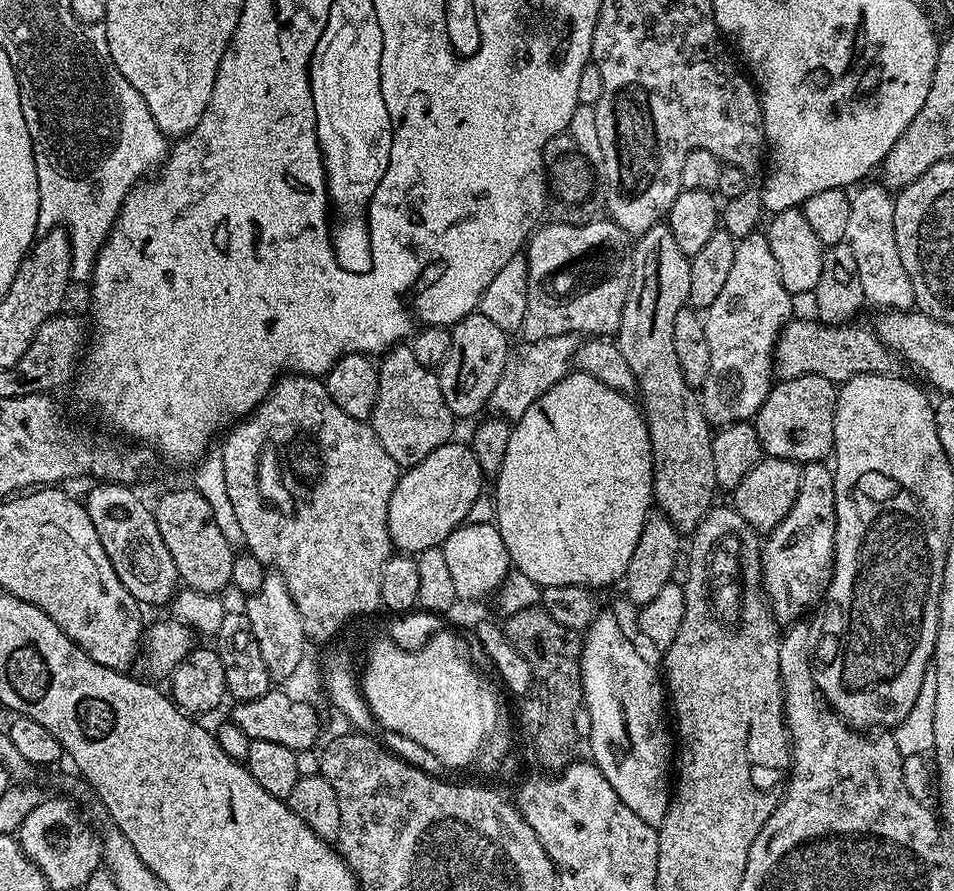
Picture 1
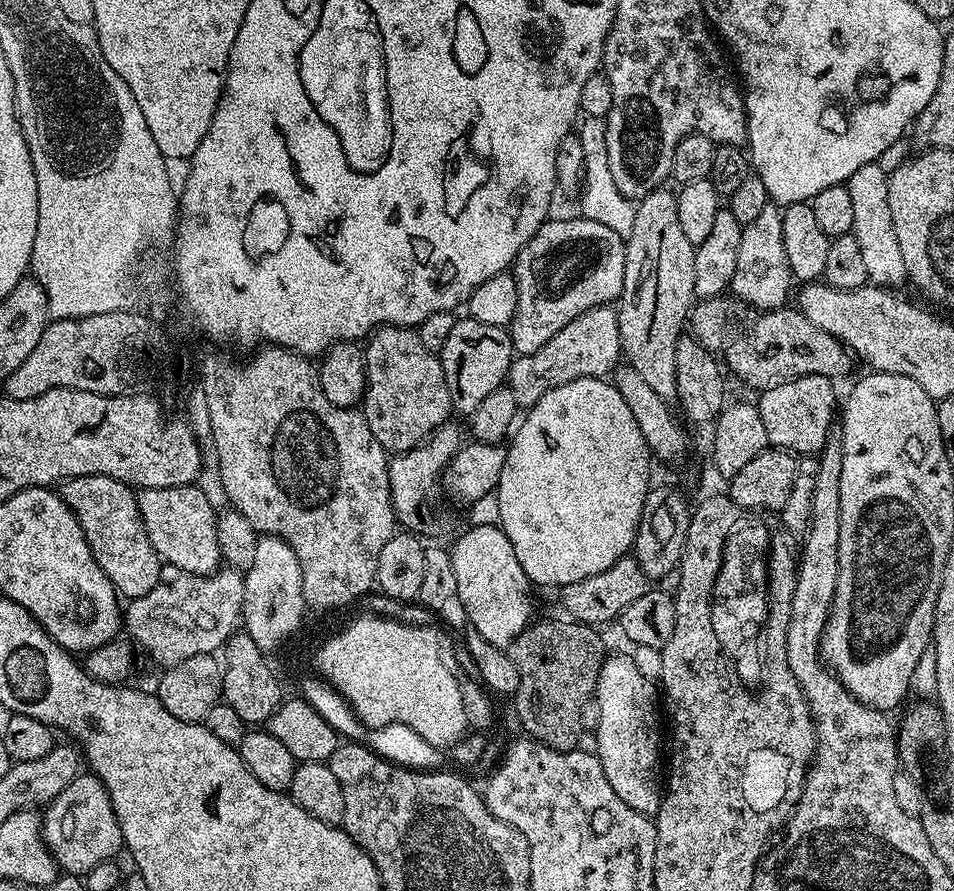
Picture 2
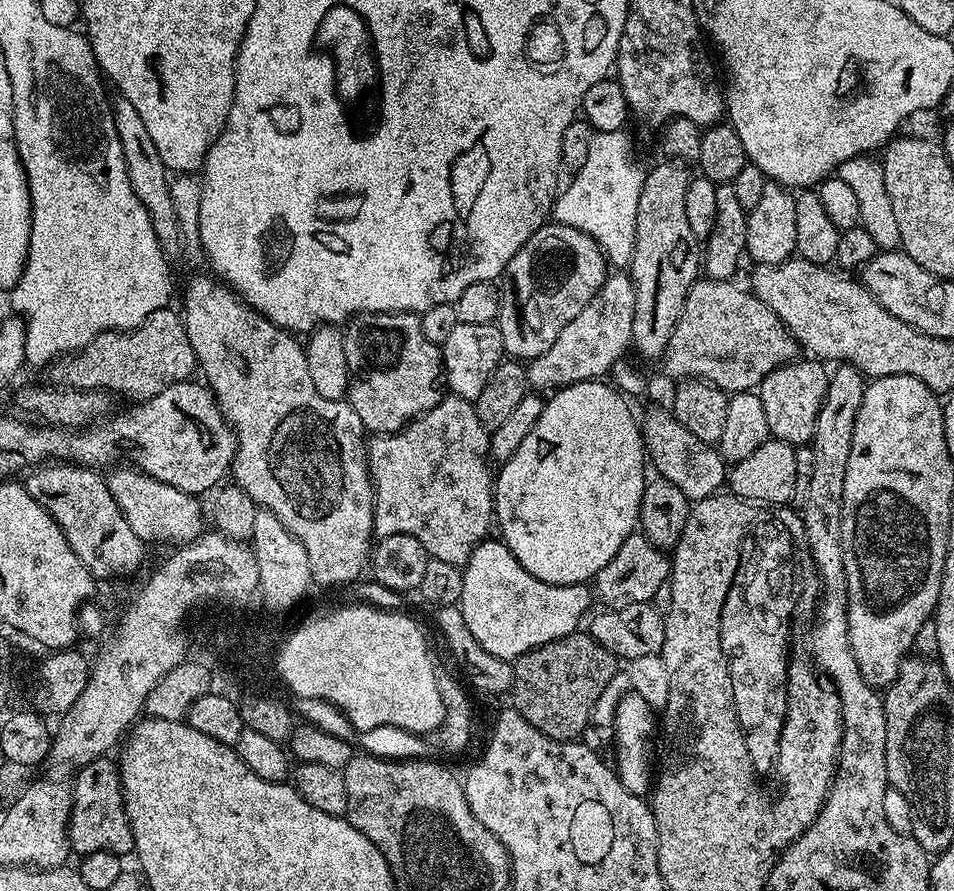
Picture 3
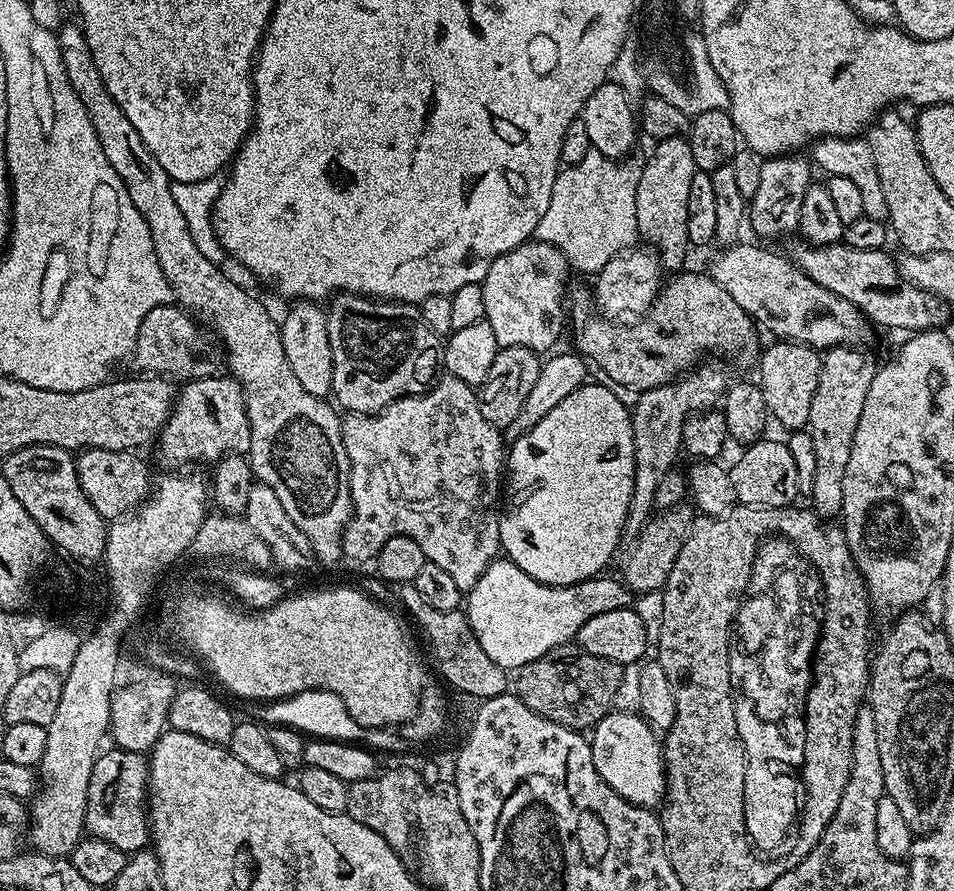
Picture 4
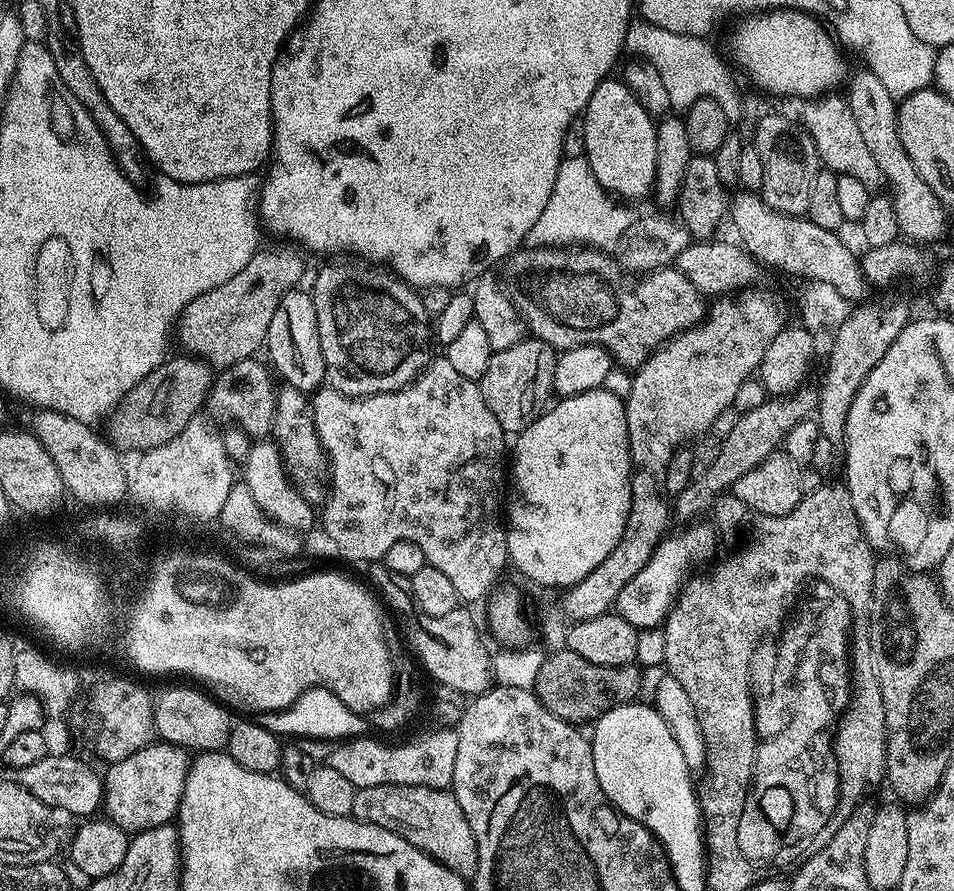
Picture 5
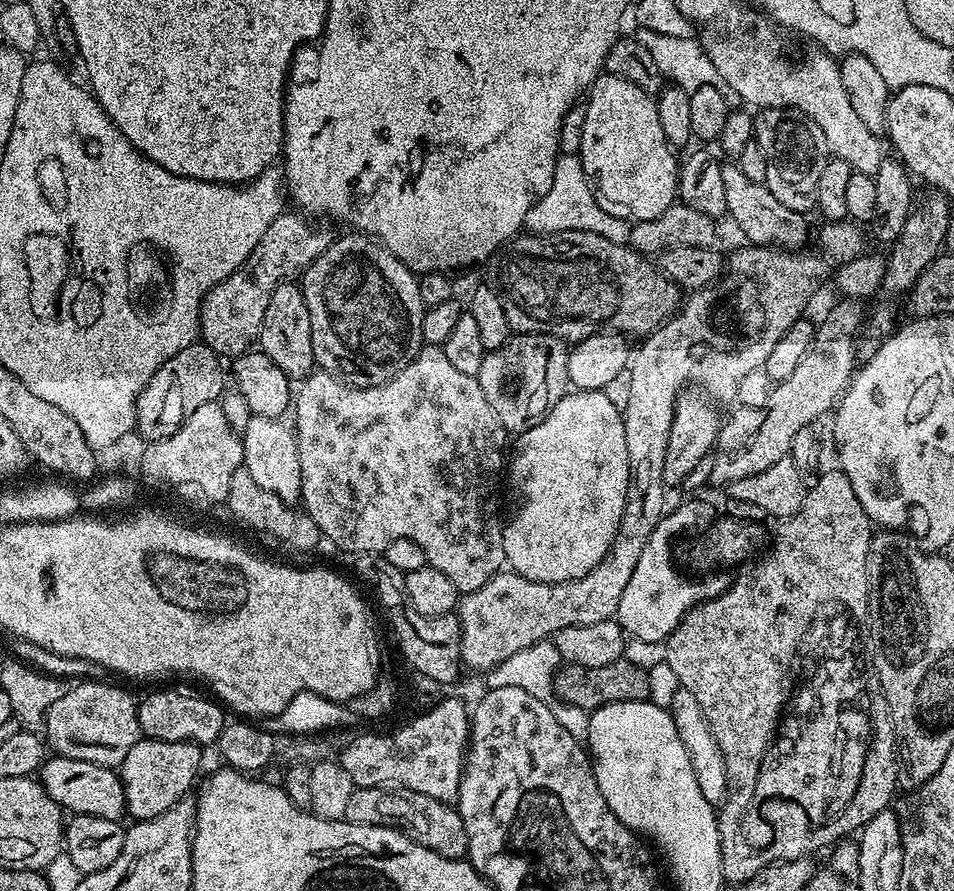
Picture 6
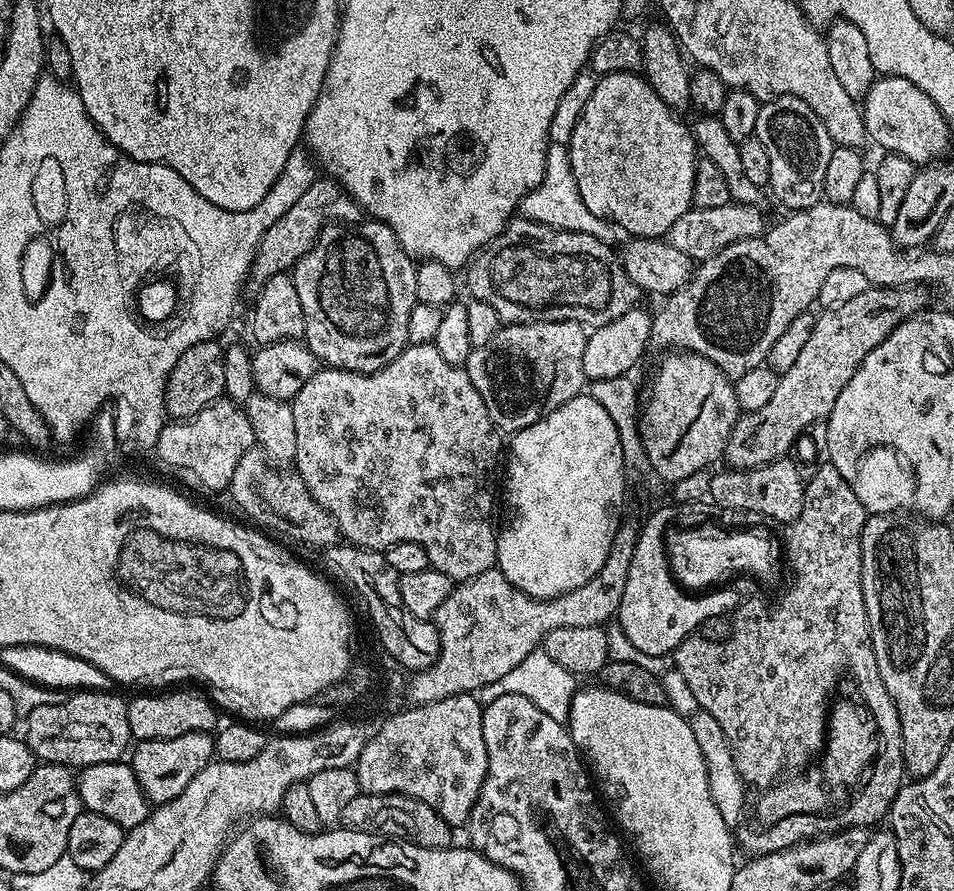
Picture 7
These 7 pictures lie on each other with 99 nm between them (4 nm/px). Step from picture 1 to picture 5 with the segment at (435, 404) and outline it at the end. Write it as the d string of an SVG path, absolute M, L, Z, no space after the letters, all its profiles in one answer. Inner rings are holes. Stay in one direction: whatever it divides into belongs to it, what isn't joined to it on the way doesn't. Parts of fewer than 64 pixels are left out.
M328 262L310 287L314 314L318 318L318 342L322 342L322 358L326 362L327 383L343 396L355 397L398 392L408 387L434 356L434 332L428 311L420 301L420 292L380 266L364 266L359 272L356 268L332 263L336 262Z

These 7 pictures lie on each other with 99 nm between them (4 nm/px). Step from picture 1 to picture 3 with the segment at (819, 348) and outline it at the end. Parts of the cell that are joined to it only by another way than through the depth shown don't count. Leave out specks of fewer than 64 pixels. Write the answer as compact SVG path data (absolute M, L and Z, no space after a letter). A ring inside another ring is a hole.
M707 278L697 279L692 288L686 294L686 302L682 306L682 314L678 318L678 322L674 326L674 334L670 334L670 342L666 346L662 357L664 363L664 372L668 376L676 376L675 378L699 378L708 381L709 384L729 394L733 392L750 392L759 389L761 382L766 379L769 374L776 368L781 368L783 364L791 364L797 359L798 343L786 325L778 318L778 314L774 314L774 310L770 310L770 306L763 304L755 294L747 287L739 288L736 282L732 280L709 280Z

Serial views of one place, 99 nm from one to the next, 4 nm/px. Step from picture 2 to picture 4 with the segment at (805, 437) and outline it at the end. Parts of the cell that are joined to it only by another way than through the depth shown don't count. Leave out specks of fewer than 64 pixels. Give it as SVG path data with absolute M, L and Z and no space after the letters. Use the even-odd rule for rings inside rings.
M780 340L763 349L758 357L760 377L758 383L762 398L766 398L768 415L784 428L807 429L810 405L814 403L814 390L818 390L818 374L822 370L822 356L808 344L794 344Z

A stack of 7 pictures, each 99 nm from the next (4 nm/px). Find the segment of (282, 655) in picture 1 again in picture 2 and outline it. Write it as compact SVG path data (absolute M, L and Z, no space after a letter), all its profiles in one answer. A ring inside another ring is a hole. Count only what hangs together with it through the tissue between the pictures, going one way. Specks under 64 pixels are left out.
M261 535L258 551L254 554L254 566L250 566L243 577L243 631L248 632L266 654L272 654L275 648L283 649L306 620L306 601L298 554L294 554L294 550L280 536Z

